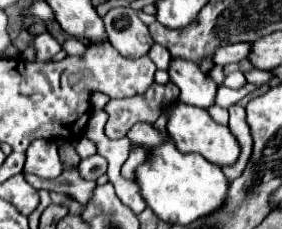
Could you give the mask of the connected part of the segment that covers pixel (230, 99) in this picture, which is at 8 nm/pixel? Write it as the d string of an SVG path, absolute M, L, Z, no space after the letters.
M245 84L245 86L239 88L239 90L229 90L229 88L225 88L225 86L219 86L219 92L217 92L217 106L229 108L229 106L237 104L243 96L247 96L249 92L253 92L253 90L257 90L257 88L259 88L259 86L255 86L255 84Z

